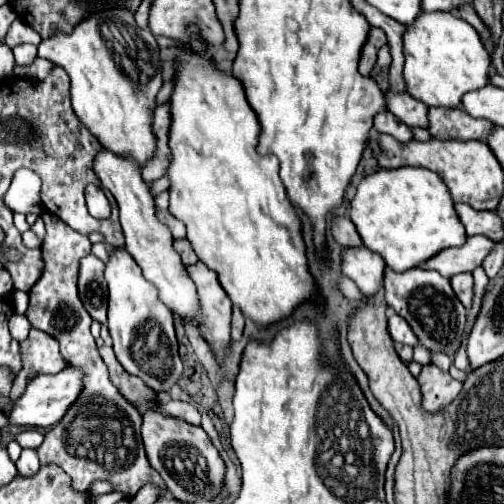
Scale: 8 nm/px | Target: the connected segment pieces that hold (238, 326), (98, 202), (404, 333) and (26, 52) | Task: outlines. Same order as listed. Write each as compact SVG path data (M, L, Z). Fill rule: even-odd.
M234 306L234 314L232 314L232 340L240 340L242 338L242 330L244 330L244 314L240 312L238 306Z
M88 185L85 190L85 198L90 214L95 214L95 218L105 219L110 216L110 204L100 186Z
M392 314L388 318L388 332L394 342L402 342L402 344L410 344L410 346L418 344L418 338L412 334L408 322L398 314Z
M18 44L18 46L12 48L12 52L14 52L18 66L30 64L30 60L36 58L36 46L32 46L32 44Z

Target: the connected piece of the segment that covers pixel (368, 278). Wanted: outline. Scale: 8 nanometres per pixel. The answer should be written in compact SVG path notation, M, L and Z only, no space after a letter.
M364 246L344 248L342 272L348 278L352 278L366 296L376 296L384 284L386 262L382 260L380 254L374 254L372 250L366 250Z

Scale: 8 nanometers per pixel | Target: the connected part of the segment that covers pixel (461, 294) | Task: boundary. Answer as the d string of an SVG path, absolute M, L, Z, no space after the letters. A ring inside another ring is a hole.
M462 272L450 278L450 284L458 296L458 300L466 306L466 310L472 308L472 298L474 298L474 276L470 272Z

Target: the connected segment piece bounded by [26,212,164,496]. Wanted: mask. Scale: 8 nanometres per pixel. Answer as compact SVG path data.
M50 212L42 214L46 224L46 238L42 244L44 272L42 278L30 290L30 306L26 318L32 328L44 330L60 342L60 354L68 366L78 366L84 372L84 388L78 400L70 406L62 422L46 432L38 456L42 464L58 464L70 478L74 492L88 492L92 482L110 480L112 484L128 484L128 490L122 490L128 496L134 496L146 482L162 486L160 474L150 466L142 438L140 424L142 416L134 404L126 402L118 388L108 378L108 368L98 354L96 342L90 334L92 318L78 298L78 266L80 258L90 254L90 240L76 230L70 230L60 218Z

